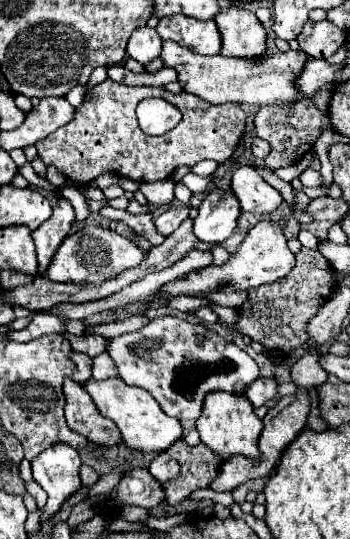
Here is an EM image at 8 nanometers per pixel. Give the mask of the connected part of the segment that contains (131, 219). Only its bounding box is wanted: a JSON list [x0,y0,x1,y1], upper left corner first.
[100,206,164,246]

